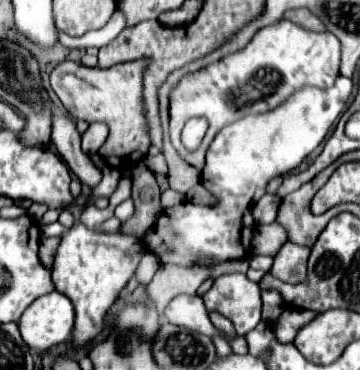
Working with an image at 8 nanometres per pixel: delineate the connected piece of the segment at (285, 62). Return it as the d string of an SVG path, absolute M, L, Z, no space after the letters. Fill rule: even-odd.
M282 19L280 23L276 25L268 25L268 27L262 27L256 31L256 35L250 39L250 43L242 49L242 51L236 51L234 55L222 59L222 61L216 61L216 63L210 63L206 67L202 67L200 71L194 71L194 73L186 73L170 91L170 141L172 141L172 147L178 151L178 155L190 163L192 167L196 167L198 171L204 167L204 155L206 155L206 149L208 145L212 143L214 135L234 123L234 119L240 119L242 115L252 115L252 113L264 113L264 111L270 111L274 107L278 107L280 103L284 103L284 99L288 99L294 91L302 89L302 87L318 87L318 89L326 89L326 87L332 87L336 77L340 75L338 73L338 67L340 67L340 41L332 35L332 33L314 33L314 31L306 31L302 27L298 27L296 23L288 21L288 19ZM192 117L204 117L208 119L208 133L200 145L200 149L196 151L186 151L184 145L180 143L180 131L184 127L184 123Z

